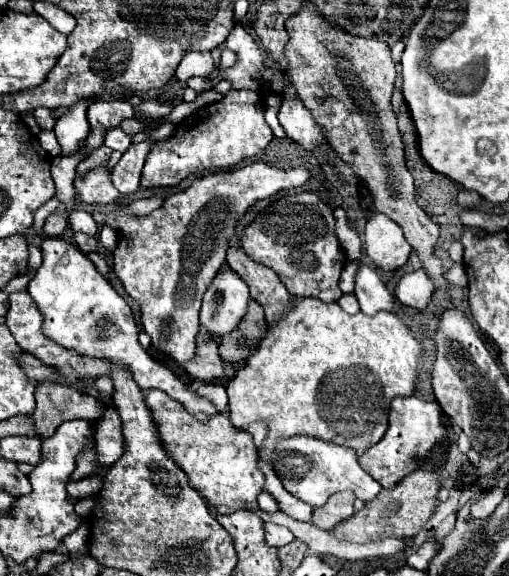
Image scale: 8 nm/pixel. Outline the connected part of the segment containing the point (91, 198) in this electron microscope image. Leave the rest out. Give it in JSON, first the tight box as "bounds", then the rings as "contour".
{"bounds":[74,166,122,204],"contour":[[[104,166],[88,172],[84,180],[74,180],[74,188],[80,194],[82,202],[88,204],[116,204],[122,196],[114,188],[110,180],[110,172]]]}

